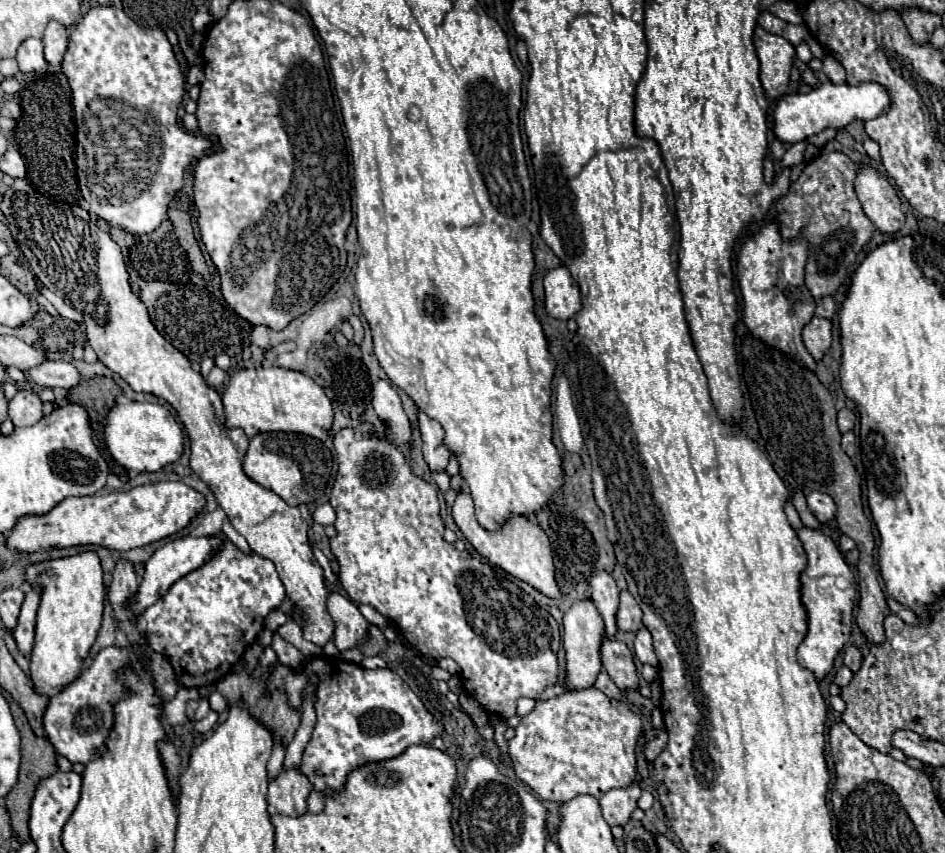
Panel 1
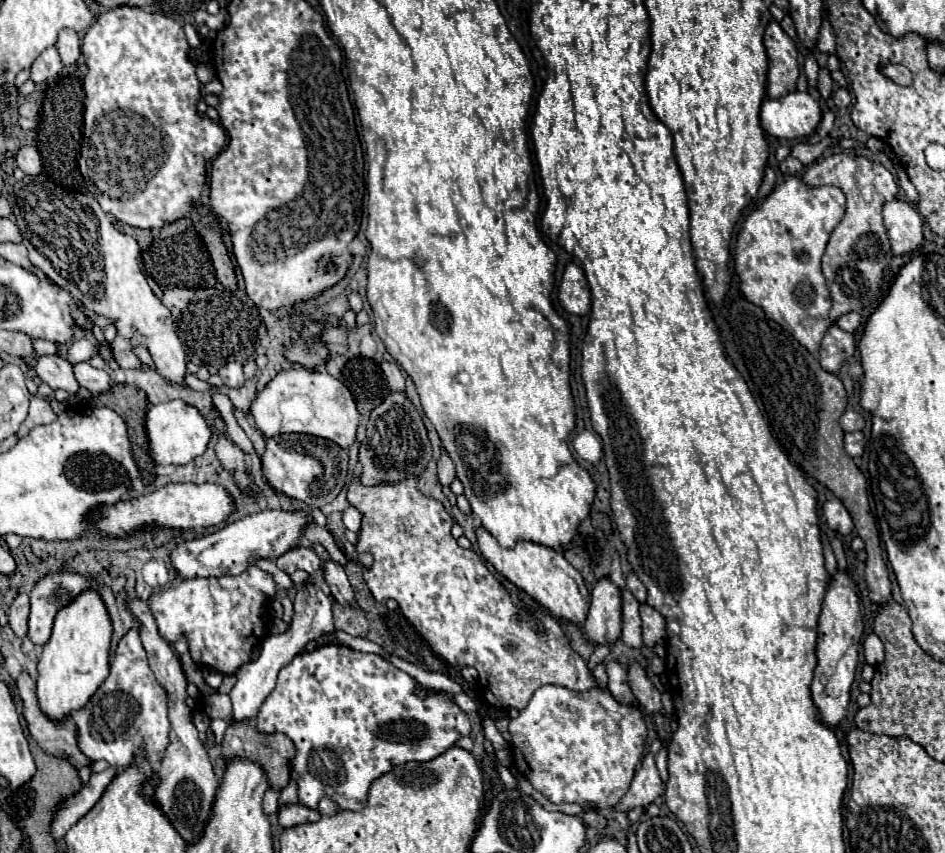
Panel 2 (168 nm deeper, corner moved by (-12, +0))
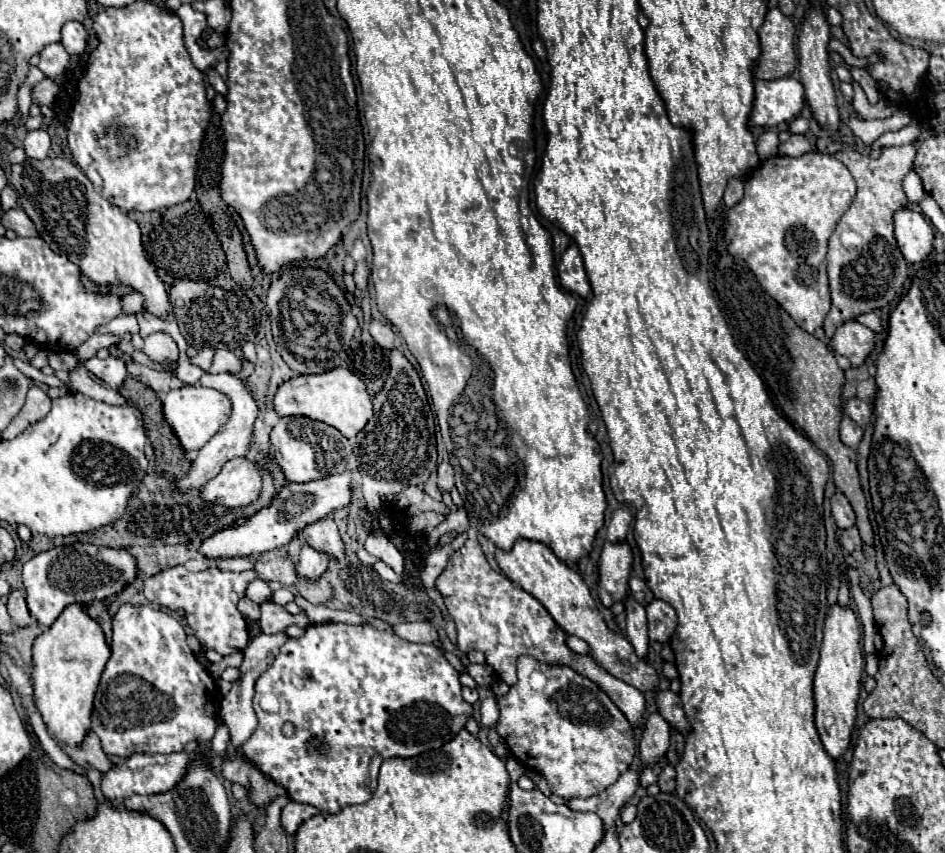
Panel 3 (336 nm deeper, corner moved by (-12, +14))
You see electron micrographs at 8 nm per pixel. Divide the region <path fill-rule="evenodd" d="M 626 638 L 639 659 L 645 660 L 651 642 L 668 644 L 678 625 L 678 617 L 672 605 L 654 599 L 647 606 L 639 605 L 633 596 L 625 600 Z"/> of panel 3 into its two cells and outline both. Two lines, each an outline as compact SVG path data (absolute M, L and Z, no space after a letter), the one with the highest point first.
M628 596L625 600L626 606L626 638L633 646L633 650L639 659L645 660L647 652L651 647L648 637L648 620L646 616L646 606L639 605L633 596Z
M654 599L646 606L646 616L650 642L668 644L678 625L674 607L665 601Z

